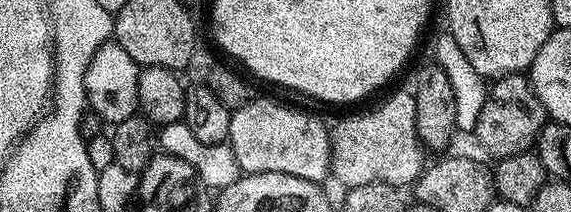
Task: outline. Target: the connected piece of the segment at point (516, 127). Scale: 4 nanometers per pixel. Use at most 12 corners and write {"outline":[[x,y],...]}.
{"outline":[[525,72],[487,88],[472,133],[494,159],[531,152],[548,114]]}

